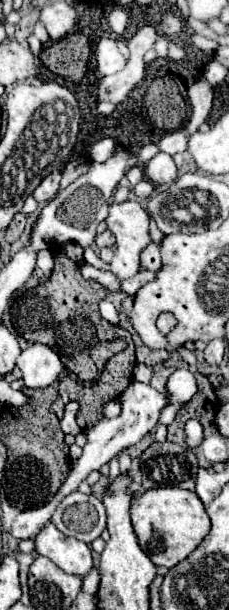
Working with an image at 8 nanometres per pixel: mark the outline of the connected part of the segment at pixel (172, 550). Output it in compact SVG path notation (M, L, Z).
M177 486L145 490L131 504L131 522L141 550L151 558L155 566L173 568L177 562L185 560L209 534L209 516L203 502L191 490Z

